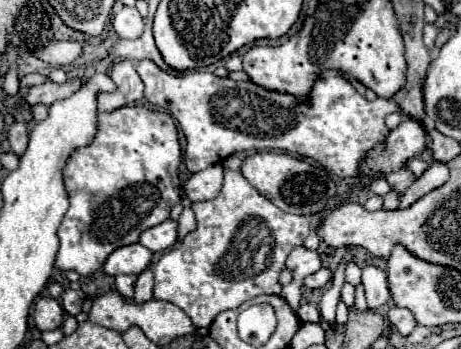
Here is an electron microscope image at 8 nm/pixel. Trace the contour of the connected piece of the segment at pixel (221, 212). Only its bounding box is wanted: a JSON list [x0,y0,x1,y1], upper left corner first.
[153,167,311,329]

